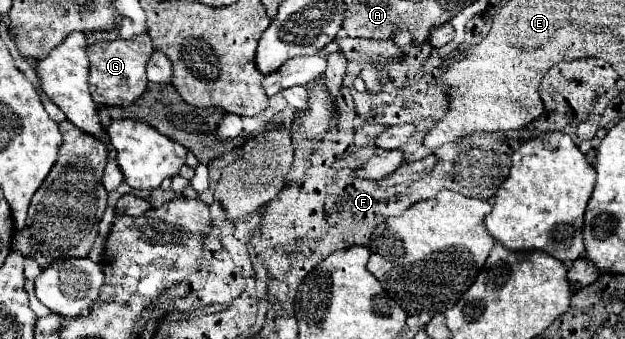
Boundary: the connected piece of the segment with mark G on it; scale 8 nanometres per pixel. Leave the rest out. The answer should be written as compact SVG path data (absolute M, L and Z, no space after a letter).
M147 34L133 36L129 40L117 38L113 42L97 42L89 46L89 90L99 106L127 106L133 104L147 88L145 66L153 54L153 44Z

